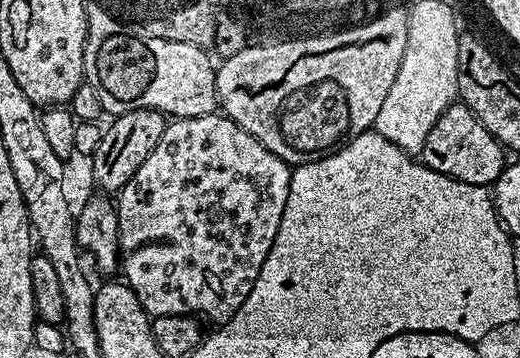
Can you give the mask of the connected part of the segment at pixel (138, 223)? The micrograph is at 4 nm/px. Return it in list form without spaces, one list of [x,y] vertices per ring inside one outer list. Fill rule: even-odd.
[[[213,114],[211,116],[199,116],[198,118],[176,118],[171,122],[165,123],[162,138],[158,138],[158,146],[154,146],[154,150],[150,150],[150,154],[142,162],[142,166],[138,166],[138,170],[134,174],[134,178],[130,178],[130,182],[126,182],[126,186],[120,189],[118,199],[115,201],[115,212],[118,220],[117,234],[119,236],[119,259],[122,261],[123,279],[128,287],[134,290],[134,294],[138,298],[138,302],[142,302],[142,306],[148,311],[149,317],[158,316],[195,316],[203,318],[205,321],[213,320],[213,325],[219,326],[224,324],[236,313],[242,306],[242,302],[246,302],[246,298],[250,294],[250,290],[254,286],[254,282],[258,278],[258,274],[262,270],[262,262],[266,262],[266,254],[270,254],[270,246],[274,246],[274,238],[278,234],[278,226],[282,226],[282,214],[286,210],[286,202],[290,194],[290,178],[292,177],[292,168],[283,160],[278,158],[278,154],[274,154],[270,150],[266,150],[266,146],[262,146],[262,142],[258,142],[258,138],[254,138],[246,130],[242,130],[242,126],[238,126],[232,119],[223,114]]]

